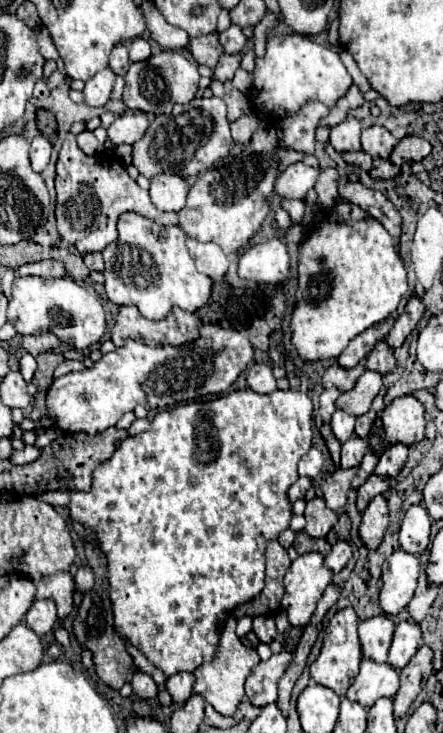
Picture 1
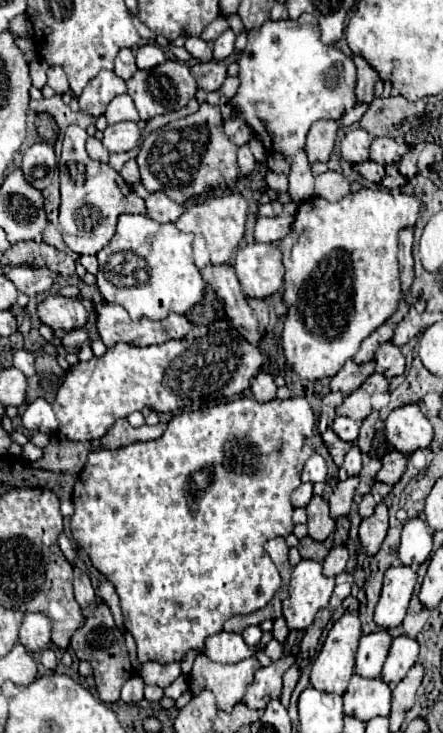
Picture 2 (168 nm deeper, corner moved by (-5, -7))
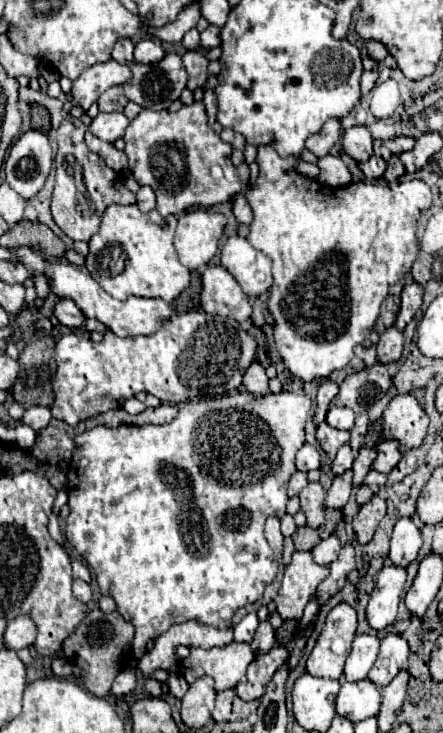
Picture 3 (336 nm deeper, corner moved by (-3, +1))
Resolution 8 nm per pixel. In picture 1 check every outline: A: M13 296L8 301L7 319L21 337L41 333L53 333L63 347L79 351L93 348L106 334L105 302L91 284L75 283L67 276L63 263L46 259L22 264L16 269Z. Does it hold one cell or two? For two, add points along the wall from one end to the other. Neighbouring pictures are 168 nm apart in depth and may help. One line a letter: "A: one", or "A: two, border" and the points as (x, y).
A: two, border (16, 275), (38, 275), (40, 277), (66, 276)

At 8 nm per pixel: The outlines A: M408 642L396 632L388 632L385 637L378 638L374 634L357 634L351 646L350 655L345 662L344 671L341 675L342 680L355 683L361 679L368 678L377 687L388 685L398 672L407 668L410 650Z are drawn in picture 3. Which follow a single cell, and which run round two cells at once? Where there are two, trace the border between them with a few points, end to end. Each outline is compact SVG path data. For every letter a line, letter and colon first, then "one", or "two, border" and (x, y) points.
A: two, border (380, 639), (377, 656), (366, 675), (367, 677)

